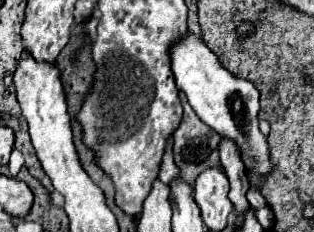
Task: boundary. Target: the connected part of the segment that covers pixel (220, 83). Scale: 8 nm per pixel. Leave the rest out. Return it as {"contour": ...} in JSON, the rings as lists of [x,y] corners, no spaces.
{"contour":[[[190,30],[184,34],[184,38],[176,40],[176,44],[170,50],[172,50],[170,60],[176,86],[188,96],[188,102],[196,110],[196,114],[220,136],[236,140],[248,172],[258,174],[272,172],[266,136],[262,136],[262,132],[258,130],[258,118],[256,118],[260,110],[258,88],[252,86],[252,82],[242,80],[232,72],[228,72],[218,60],[218,56],[206,46],[202,36],[192,34]]]}

